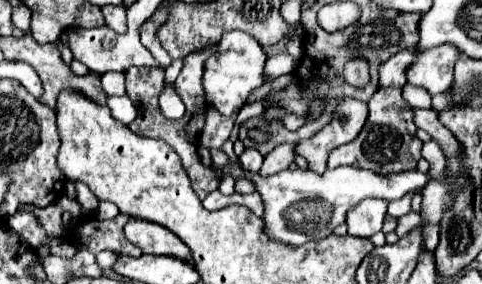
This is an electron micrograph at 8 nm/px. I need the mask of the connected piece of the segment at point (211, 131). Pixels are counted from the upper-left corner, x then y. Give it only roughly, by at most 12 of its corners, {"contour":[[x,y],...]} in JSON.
{"contour":[[209,107],[199,143],[211,151],[229,139],[233,121]]}

